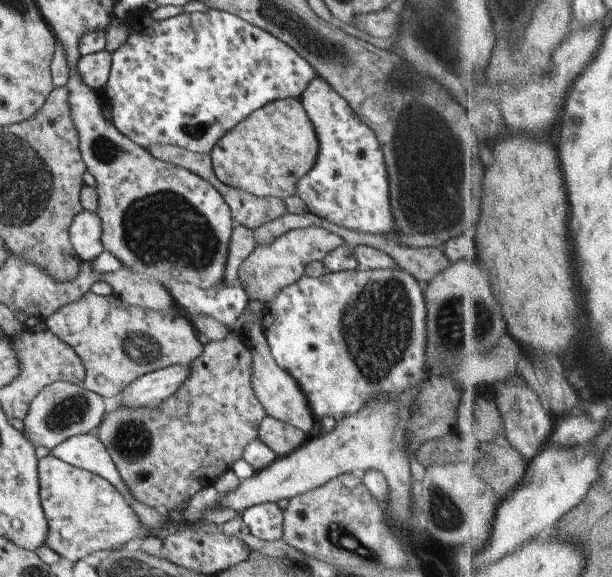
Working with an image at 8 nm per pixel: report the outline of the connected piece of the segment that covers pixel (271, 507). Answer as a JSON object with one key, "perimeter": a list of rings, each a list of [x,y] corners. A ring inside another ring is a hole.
{"perimeter":[[[276,502],[259,503],[240,515],[253,536],[261,541],[283,539],[283,510]]]}

